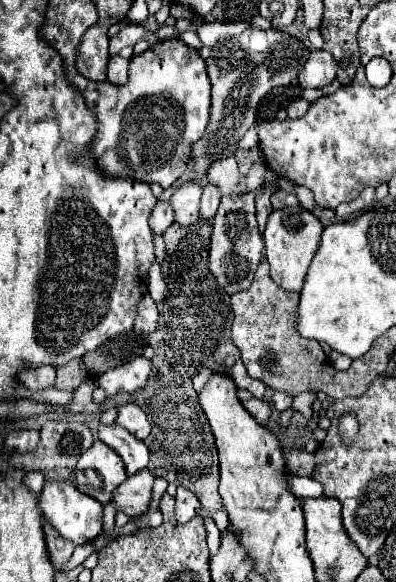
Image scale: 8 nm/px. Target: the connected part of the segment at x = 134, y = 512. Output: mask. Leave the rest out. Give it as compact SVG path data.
M149 470L127 476L127 480L113 492L113 502L117 504L117 510L125 512L131 518L145 512L151 502L151 488L155 478L157 476Z

